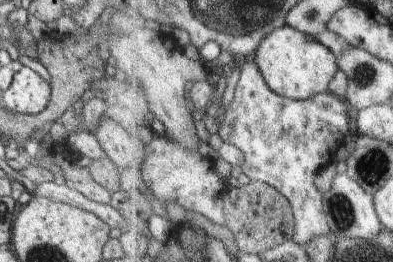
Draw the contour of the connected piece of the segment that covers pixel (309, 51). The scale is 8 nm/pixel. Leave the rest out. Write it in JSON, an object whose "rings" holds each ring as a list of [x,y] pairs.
{"rings":[[[283,26],[272,33],[254,57],[259,61],[269,85],[287,97],[308,100],[329,92],[331,83],[342,71],[340,57],[318,37],[293,26]]]}

